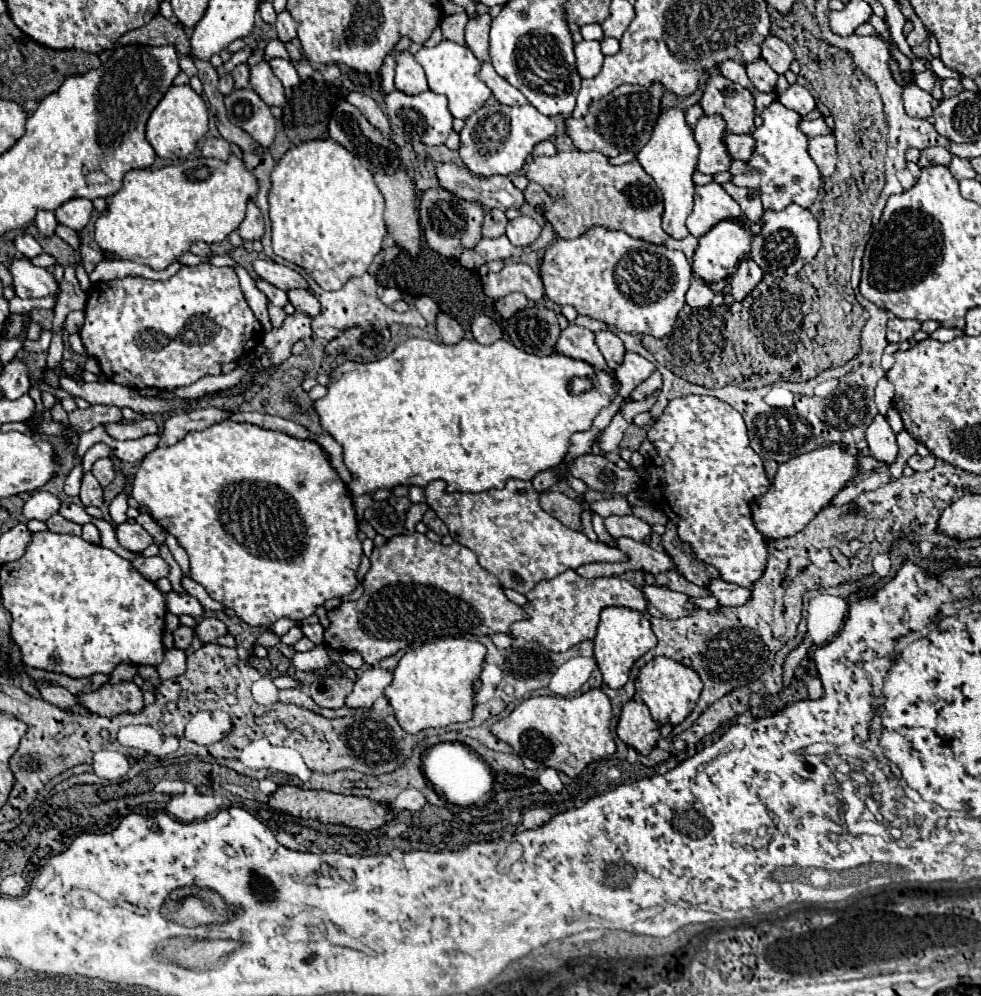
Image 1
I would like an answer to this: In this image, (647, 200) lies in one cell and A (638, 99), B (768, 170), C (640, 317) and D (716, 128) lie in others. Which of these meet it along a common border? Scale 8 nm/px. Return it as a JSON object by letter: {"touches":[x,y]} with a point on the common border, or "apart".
{"A":{"touches":[593,150]},"B":"apart","C":{"touches":[612,229]},"D":"apart"}

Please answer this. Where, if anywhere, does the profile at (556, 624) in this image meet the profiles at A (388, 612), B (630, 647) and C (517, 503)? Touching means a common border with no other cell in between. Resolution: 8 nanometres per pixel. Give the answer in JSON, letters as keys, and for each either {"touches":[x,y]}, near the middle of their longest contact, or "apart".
{"A":{"touches":[519,620]},"B":{"touches":[614,605]},"C":{"touches":[551,579]}}

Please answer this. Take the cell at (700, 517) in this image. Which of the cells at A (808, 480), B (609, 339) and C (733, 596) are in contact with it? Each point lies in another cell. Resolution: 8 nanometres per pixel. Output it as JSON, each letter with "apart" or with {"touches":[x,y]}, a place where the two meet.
{"A":{"touches":[753,511]},"B":"apart","C":{"touches":[734,583]}}

